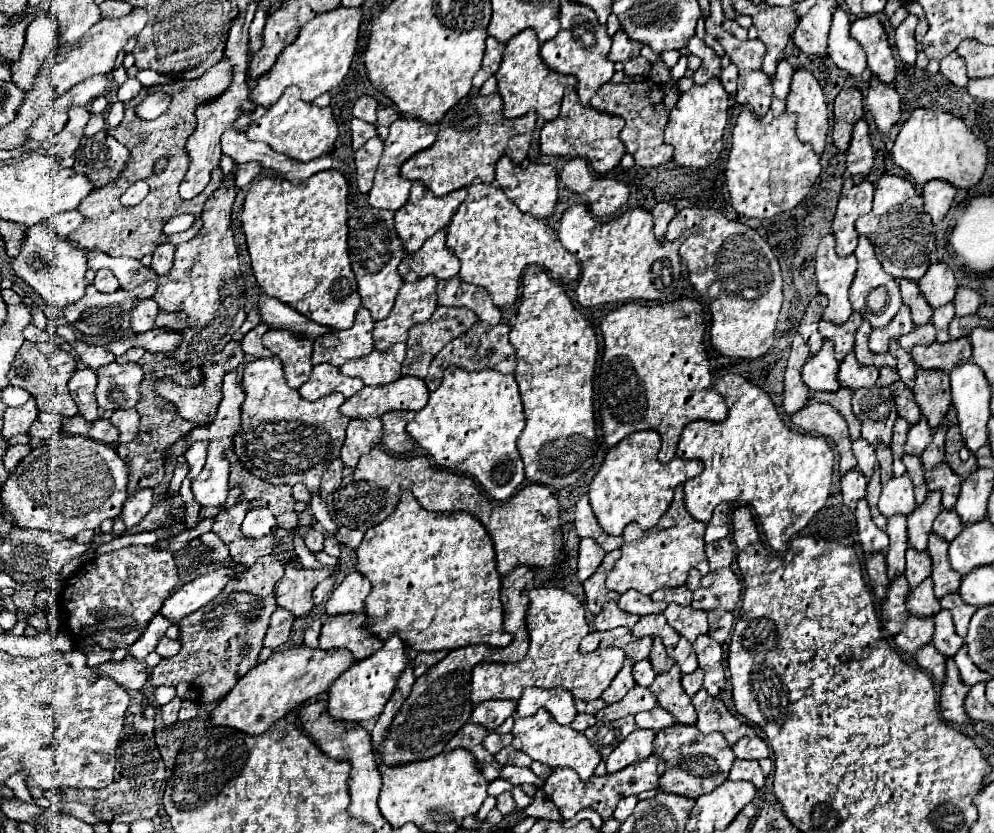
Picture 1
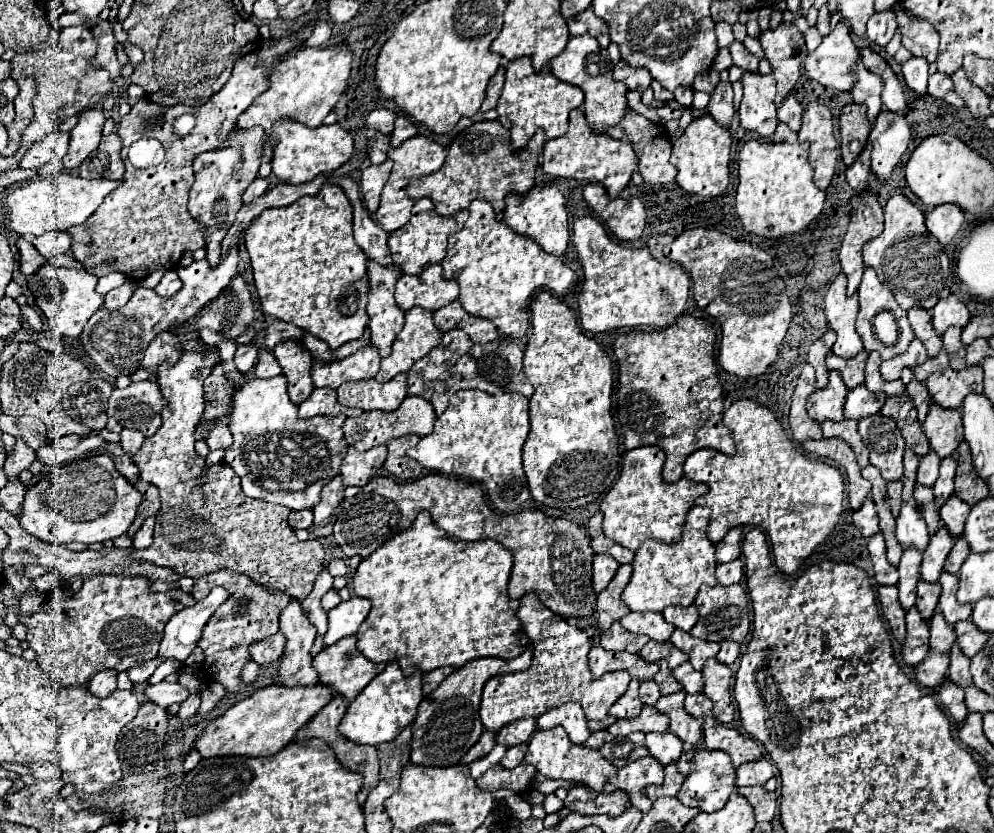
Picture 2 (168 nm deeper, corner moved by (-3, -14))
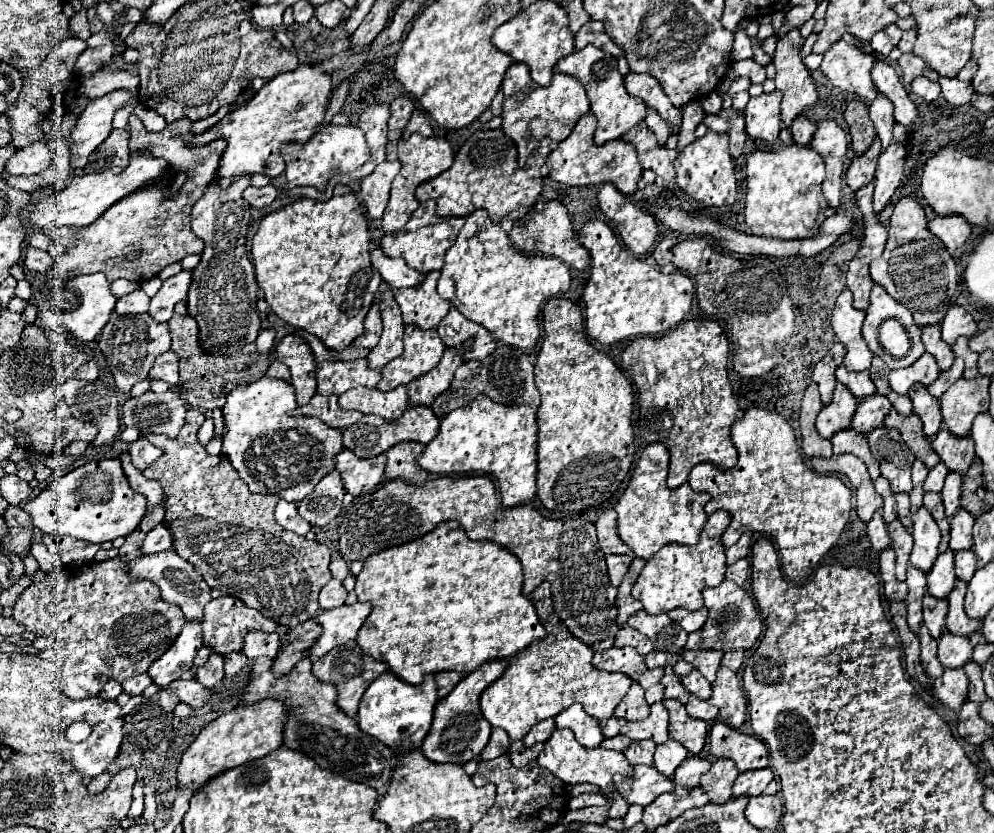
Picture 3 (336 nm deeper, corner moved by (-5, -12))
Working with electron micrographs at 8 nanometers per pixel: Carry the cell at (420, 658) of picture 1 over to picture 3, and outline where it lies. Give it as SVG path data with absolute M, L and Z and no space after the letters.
M452 670L434 674L434 678L436 678L436 686L438 686L438 698L448 696L448 692L462 680L462 676L464 676L464 674L460 674L460 672L452 672Z

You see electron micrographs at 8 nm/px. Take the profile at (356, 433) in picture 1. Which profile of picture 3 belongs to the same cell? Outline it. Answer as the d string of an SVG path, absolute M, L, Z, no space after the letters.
M344 448L336 456L336 470L342 476L346 490L354 496L374 490L382 480L384 466L386 466L384 454L378 454L374 458L364 460L364 458L358 458L354 452Z

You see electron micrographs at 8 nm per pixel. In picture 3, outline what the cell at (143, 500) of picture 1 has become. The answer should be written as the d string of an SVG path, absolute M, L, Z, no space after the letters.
M164 524L154 526L142 542L142 552L162 552L168 548L172 548L172 536Z

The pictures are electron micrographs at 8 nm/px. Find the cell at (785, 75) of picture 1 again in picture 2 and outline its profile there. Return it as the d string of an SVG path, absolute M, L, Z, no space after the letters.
M788 96L788 100L784 100L784 104L778 108L778 120L784 122L790 130L798 132L802 122L802 112L804 112L804 106L794 96Z

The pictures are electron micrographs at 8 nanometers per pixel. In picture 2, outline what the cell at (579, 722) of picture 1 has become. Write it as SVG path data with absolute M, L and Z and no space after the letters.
M602 730L602 732L594 732L588 740L586 740L586 746L588 748L600 748L602 744L606 744L606 742L610 742L614 736L610 736L606 730Z

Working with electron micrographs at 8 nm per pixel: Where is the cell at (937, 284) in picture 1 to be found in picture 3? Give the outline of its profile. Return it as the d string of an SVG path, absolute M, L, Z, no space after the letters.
M950 306L944 320L942 320L942 340L946 344L954 344L958 336L974 336L978 332L976 322L972 320L972 316L962 308L962 306Z

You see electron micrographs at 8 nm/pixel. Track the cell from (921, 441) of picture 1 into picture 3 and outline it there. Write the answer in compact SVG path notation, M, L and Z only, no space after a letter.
M938 462L934 468L930 468L928 478L926 478L926 482L924 482L924 490L926 490L926 492L930 492L930 490L932 490L932 492L940 492L946 474L948 474L946 464L944 464L944 462Z

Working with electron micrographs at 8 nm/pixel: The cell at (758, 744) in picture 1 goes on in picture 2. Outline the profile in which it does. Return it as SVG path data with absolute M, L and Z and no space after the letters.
M766 758L746 762L736 770L736 786L762 786L772 778L772 764Z

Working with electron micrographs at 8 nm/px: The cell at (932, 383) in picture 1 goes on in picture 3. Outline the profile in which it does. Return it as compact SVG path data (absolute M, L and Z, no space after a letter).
M940 430L932 440L932 448L948 470L954 472L966 472L966 466L974 458L972 436L954 436L950 430Z

